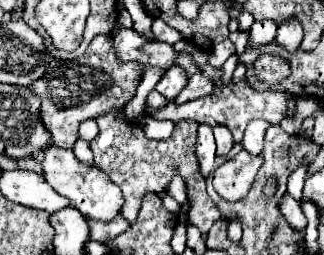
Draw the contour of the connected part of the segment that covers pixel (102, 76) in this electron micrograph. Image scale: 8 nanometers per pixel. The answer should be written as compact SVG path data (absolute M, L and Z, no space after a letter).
M98 34L78 60L52 60L48 72L26 88L40 98L40 122L50 132L54 144L72 148L74 138L78 138L78 124L132 100L142 72L144 66L138 62L120 62L114 54L110 36Z

